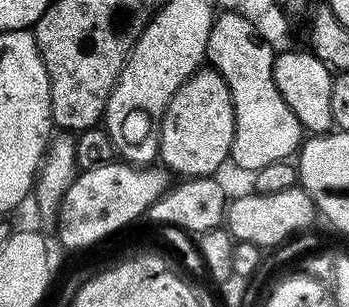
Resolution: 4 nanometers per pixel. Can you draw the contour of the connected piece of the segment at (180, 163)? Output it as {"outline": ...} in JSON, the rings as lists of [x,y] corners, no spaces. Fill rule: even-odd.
{"outline":[[[202,66],[171,98],[161,120],[159,160],[170,173],[181,178],[213,176],[221,163],[230,159],[235,134],[235,110],[231,90],[214,68]]]}

